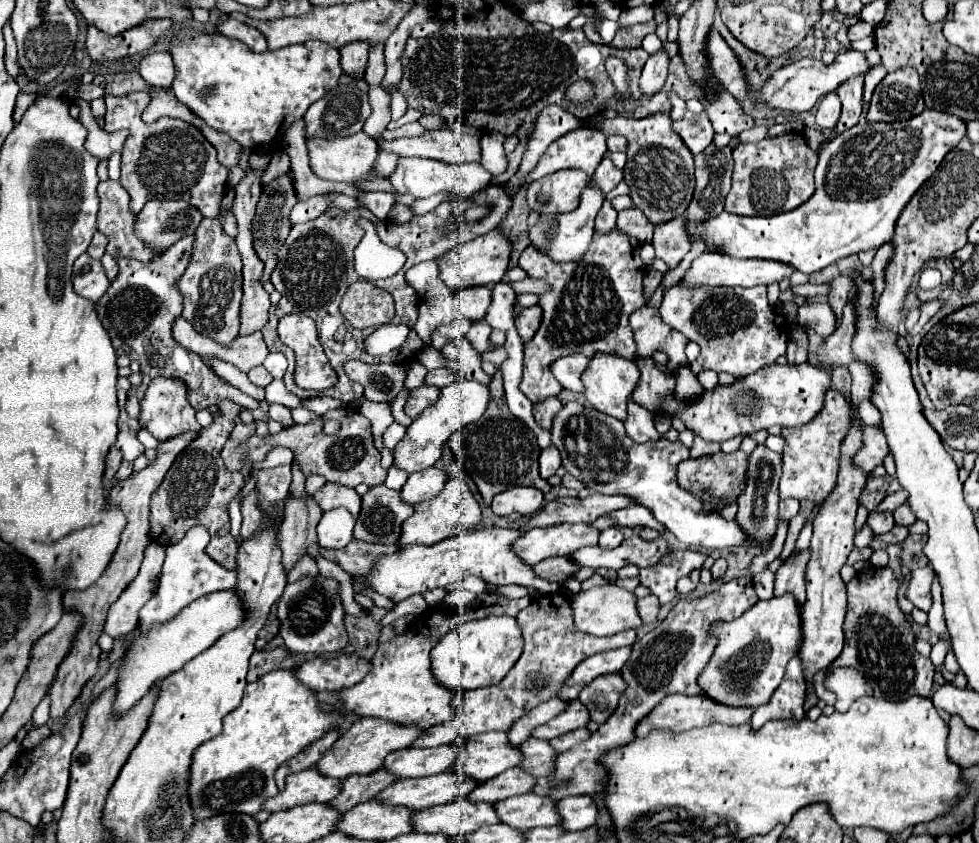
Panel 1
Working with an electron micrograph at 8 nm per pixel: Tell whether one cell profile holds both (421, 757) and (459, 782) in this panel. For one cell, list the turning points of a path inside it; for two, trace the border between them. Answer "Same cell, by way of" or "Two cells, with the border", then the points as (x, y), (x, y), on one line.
Two cells, with the border (399, 779), (423, 778), (426, 776), (435, 776), (441, 774), (442, 772), (451, 771)

